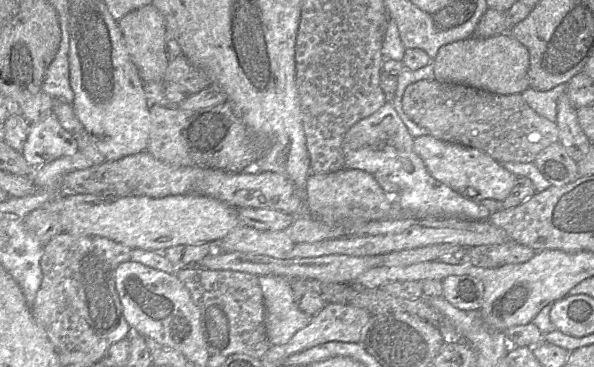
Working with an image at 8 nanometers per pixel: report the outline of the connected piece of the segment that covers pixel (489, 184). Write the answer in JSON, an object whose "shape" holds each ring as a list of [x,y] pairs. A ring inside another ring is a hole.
{"shape":[[[430,135],[413,139],[413,150],[422,159],[430,175],[469,201],[503,201],[513,189],[517,176],[482,150],[439,140]]]}

